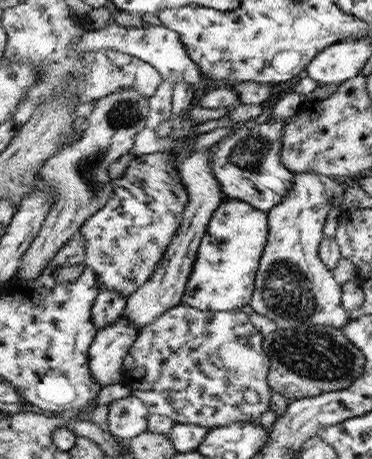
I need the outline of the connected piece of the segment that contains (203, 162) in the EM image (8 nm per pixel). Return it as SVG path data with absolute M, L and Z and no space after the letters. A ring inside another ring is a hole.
M210 148L201 149L198 152L193 152L193 156L189 156L183 162L183 166L180 168L181 175L192 196L192 202L189 203L188 210L185 211L185 217L183 217L183 225L181 225L172 246L169 247L168 254L162 260L156 275L143 288L128 297L126 316L141 331L153 324L160 316L166 314L168 310L179 306L183 302L187 285L193 274L193 263L198 255L200 242L205 237L209 219L219 208L222 201L226 199L222 194L218 180L213 174L211 157L213 157L213 154L211 154Z

